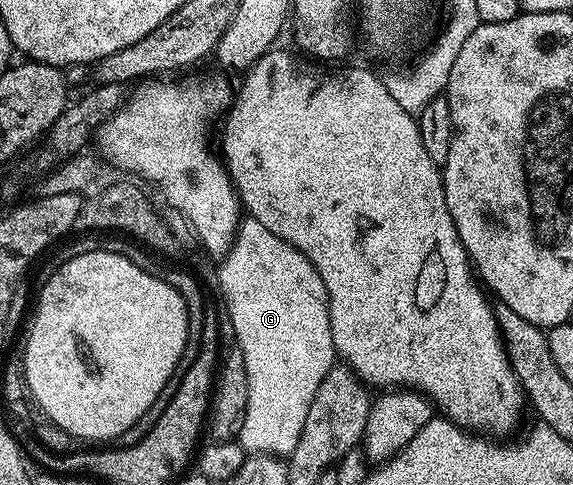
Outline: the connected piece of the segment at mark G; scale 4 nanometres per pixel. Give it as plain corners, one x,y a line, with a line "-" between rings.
252,218
242,219
237,237
229,247
229,253
220,261
217,280
221,283
221,296
229,311
229,324
237,335
236,347
243,354
247,366
247,418
243,418
243,430
239,443
246,453
287,458
303,434
303,422
307,422
307,409
319,382
330,372
335,363
329,295
323,286
323,278
311,266
311,262
295,246
283,242
263,222

